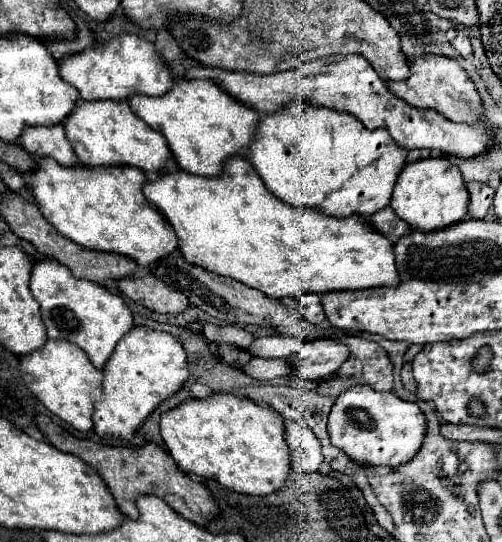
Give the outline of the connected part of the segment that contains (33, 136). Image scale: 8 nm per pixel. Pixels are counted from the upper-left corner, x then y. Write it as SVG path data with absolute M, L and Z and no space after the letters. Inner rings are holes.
M34 127L26 129L20 137L20 145L36 157L52 157L64 167L76 167L80 165L70 141L66 139L64 127Z

